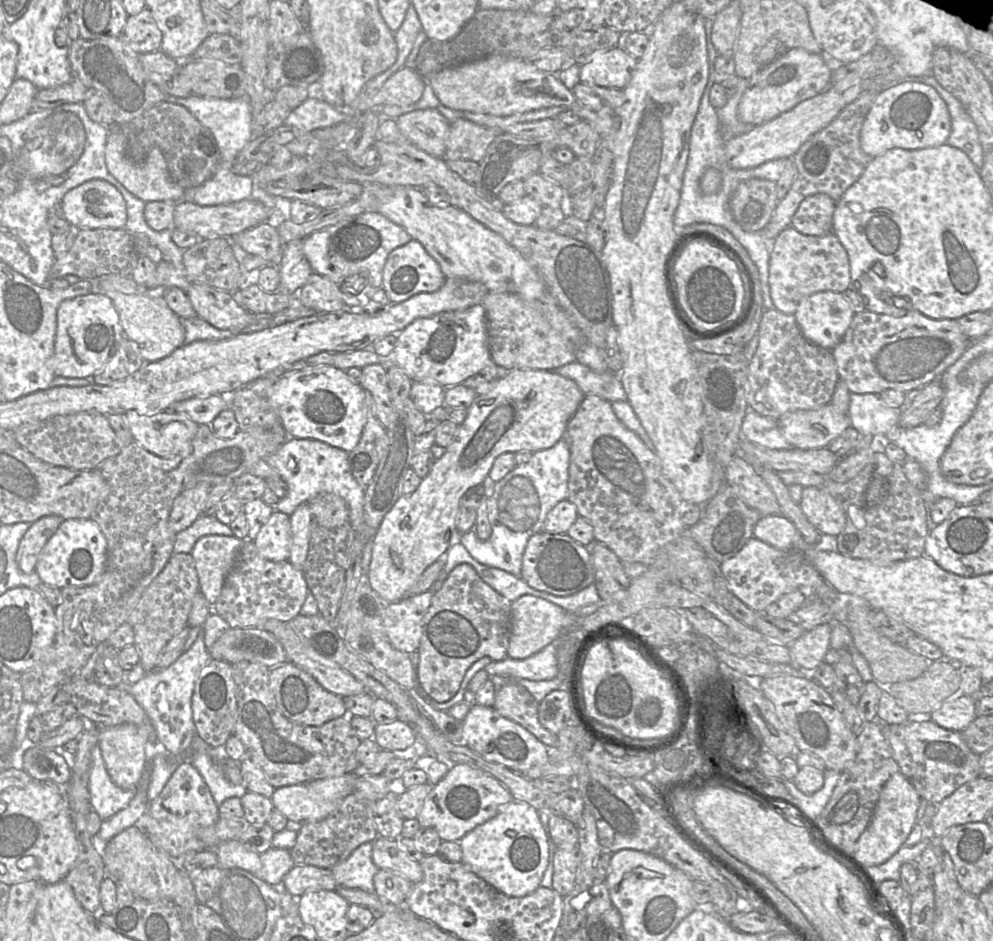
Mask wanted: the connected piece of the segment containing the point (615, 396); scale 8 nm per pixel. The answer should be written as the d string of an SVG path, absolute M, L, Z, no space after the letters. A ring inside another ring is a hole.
M572 362L550 371L575 381L584 395L596 395L611 403L627 401L618 375L610 371L598 373L579 362Z

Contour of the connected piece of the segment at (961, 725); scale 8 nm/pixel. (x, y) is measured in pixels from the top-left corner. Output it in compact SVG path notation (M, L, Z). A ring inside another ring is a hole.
M968 695L952 697L932 712L930 718L945 729L962 732L976 718L976 699Z

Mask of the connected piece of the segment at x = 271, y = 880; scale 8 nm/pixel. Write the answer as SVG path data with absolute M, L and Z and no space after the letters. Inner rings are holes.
M269 848L260 854L262 869L257 875L274 887L281 887L283 877L295 866L290 850Z

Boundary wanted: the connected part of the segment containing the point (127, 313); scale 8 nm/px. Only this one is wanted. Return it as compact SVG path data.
M100 289L99 293L112 300L118 311L124 336L137 344L146 362L161 360L184 344L185 331L181 318L169 308L162 293L125 294L105 289Z

